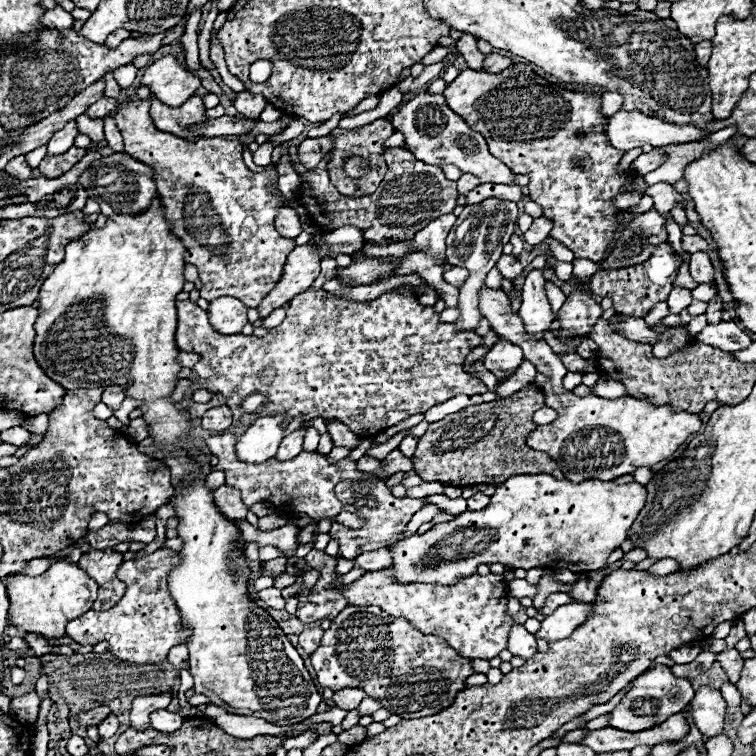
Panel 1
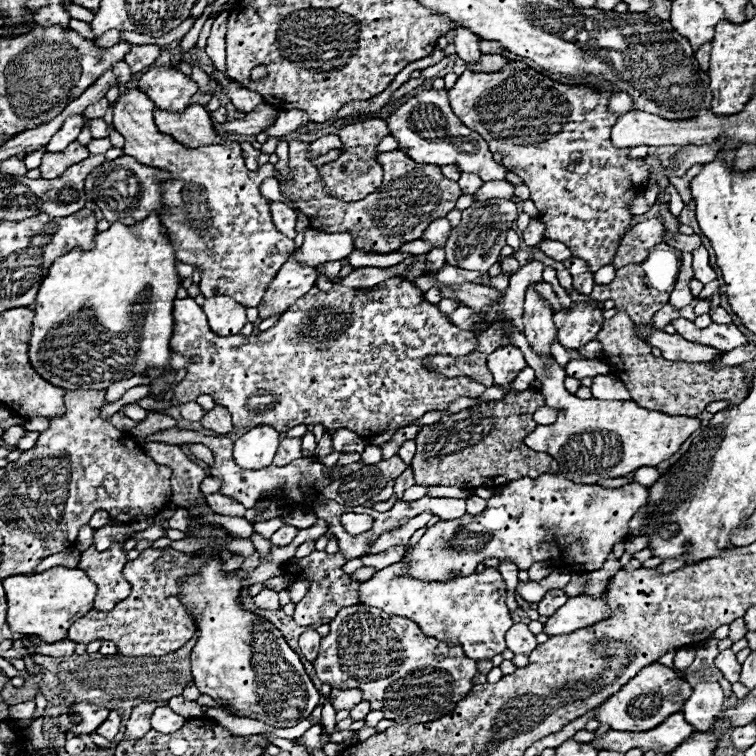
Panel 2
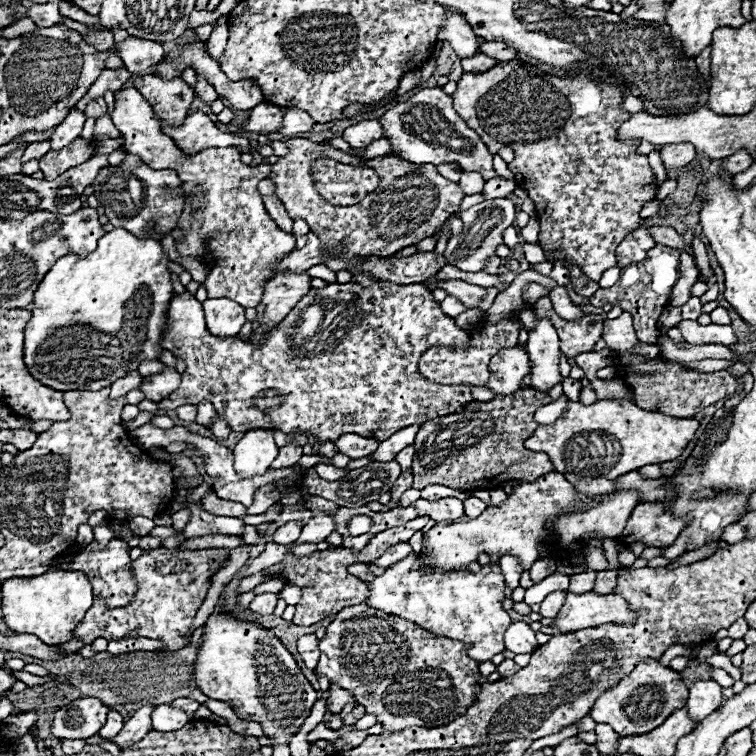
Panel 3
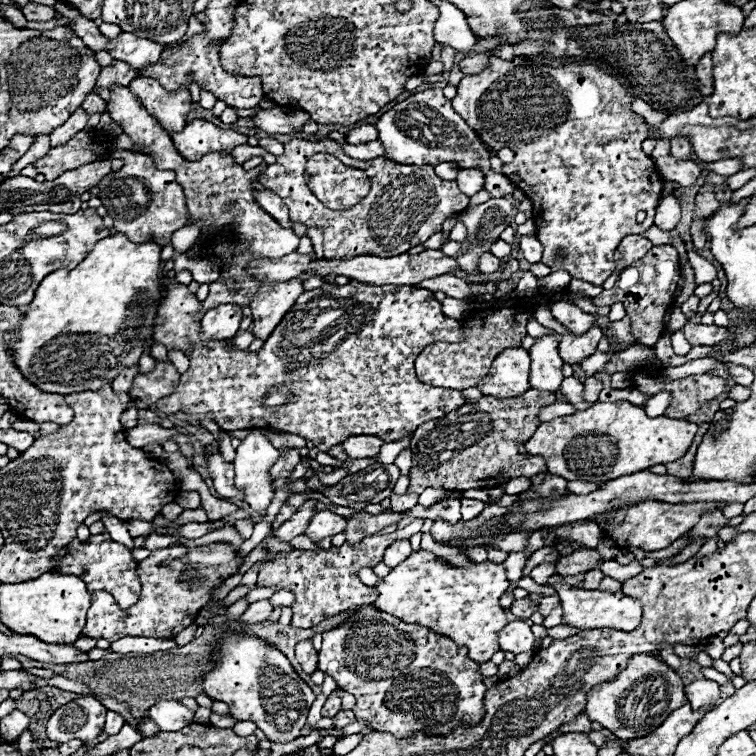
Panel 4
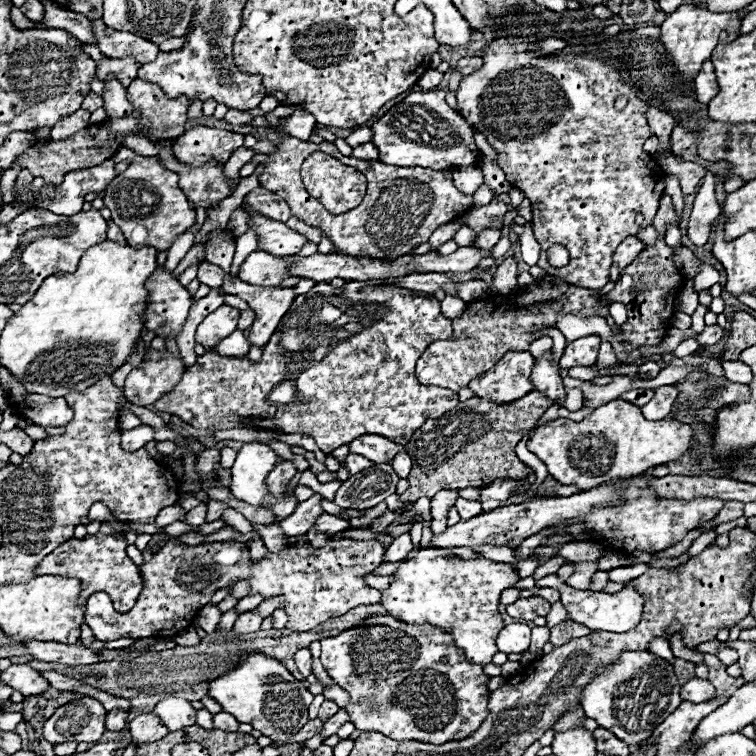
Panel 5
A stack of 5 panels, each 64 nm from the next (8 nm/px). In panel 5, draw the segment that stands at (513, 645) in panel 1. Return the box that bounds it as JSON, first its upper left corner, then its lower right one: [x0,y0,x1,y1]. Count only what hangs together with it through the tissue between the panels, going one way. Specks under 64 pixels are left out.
[498,622,530,654]

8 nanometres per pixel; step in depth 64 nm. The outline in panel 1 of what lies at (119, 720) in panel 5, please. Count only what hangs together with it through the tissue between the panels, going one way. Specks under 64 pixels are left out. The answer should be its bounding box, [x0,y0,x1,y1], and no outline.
[98,714,118,740]

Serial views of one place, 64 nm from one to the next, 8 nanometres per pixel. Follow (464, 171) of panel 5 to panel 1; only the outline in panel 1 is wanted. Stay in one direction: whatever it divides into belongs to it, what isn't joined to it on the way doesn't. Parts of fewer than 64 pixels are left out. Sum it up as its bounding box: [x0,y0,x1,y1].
[458,174,480,194]

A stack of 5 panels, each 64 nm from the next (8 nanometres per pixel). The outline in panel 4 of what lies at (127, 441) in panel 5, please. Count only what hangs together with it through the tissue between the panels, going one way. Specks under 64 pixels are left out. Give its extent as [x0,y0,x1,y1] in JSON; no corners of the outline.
[126,424,180,448]

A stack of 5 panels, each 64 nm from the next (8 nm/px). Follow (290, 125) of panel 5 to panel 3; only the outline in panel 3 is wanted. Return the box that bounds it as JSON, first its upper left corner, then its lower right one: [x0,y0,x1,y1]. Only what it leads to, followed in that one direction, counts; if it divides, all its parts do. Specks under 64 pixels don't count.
[242,102,286,134]

